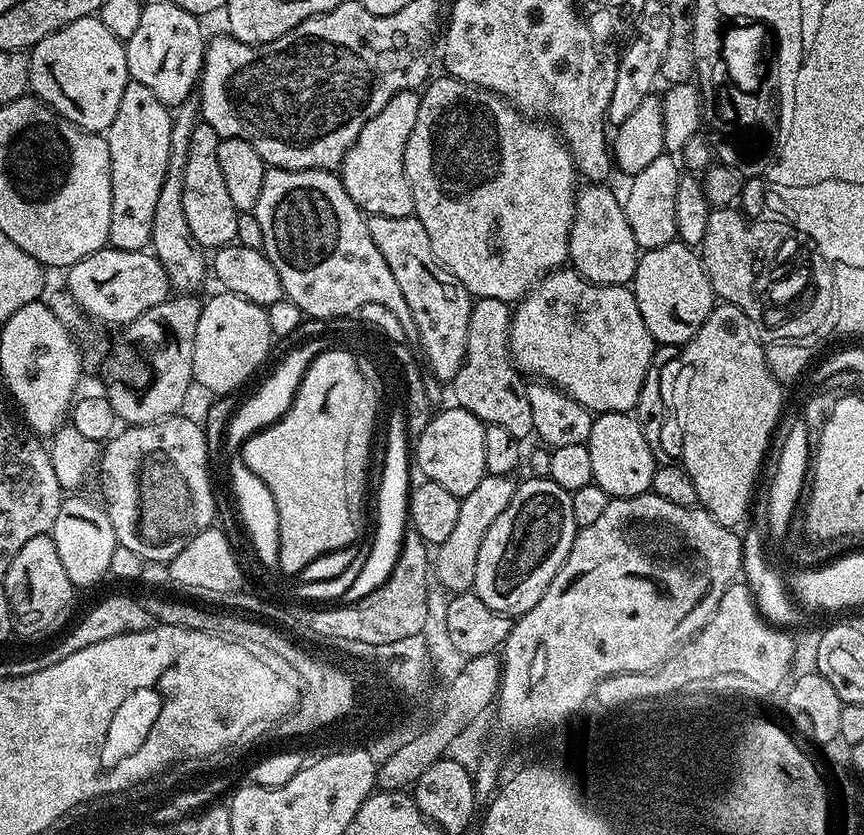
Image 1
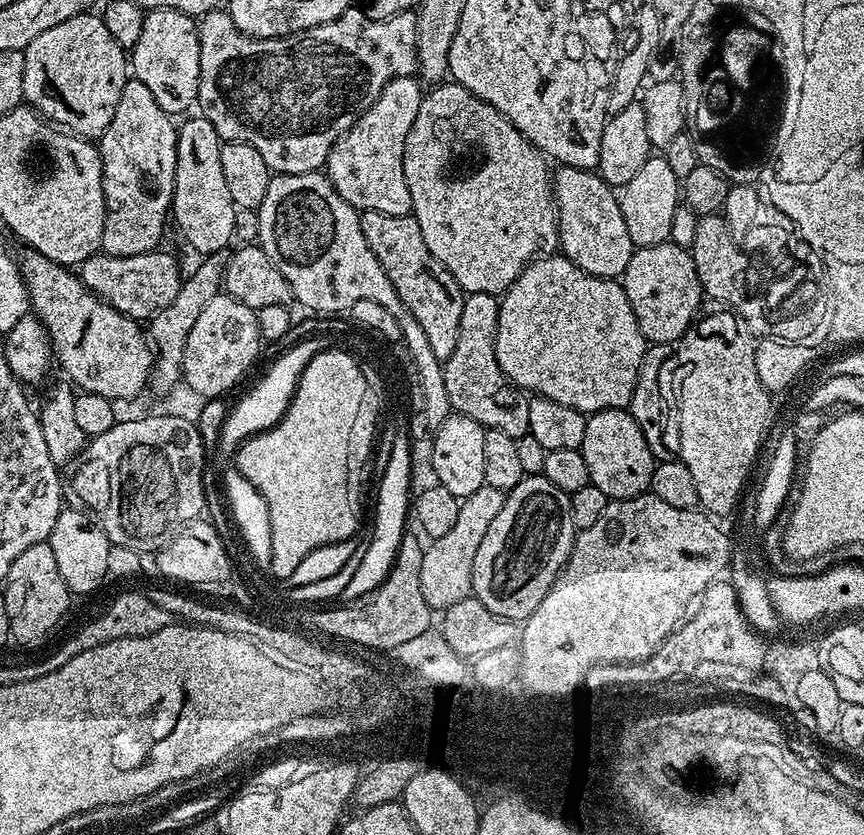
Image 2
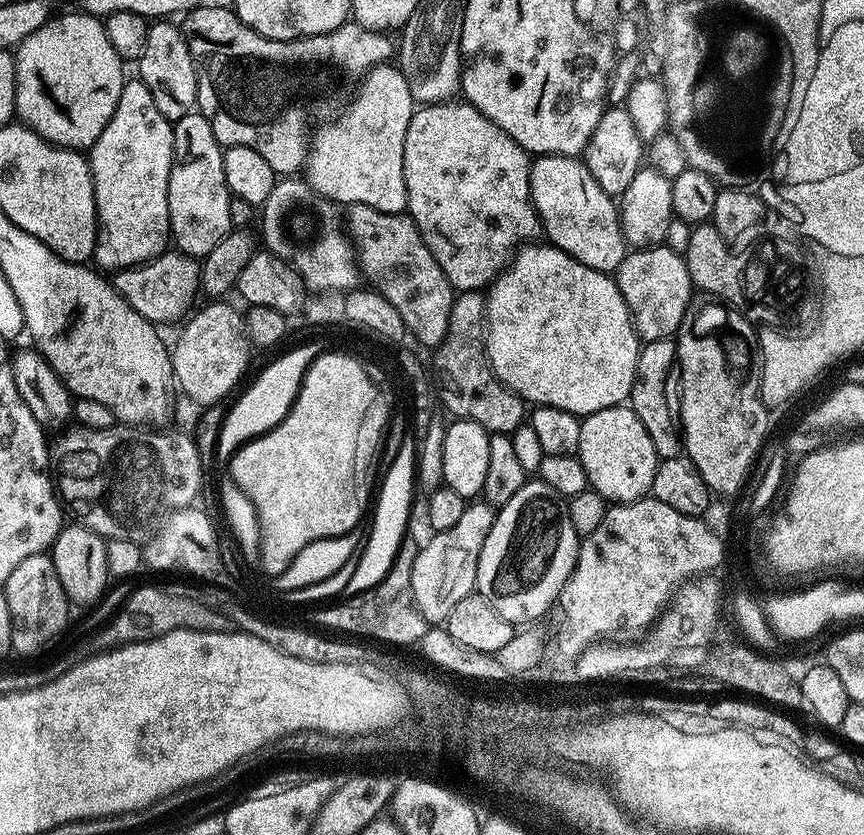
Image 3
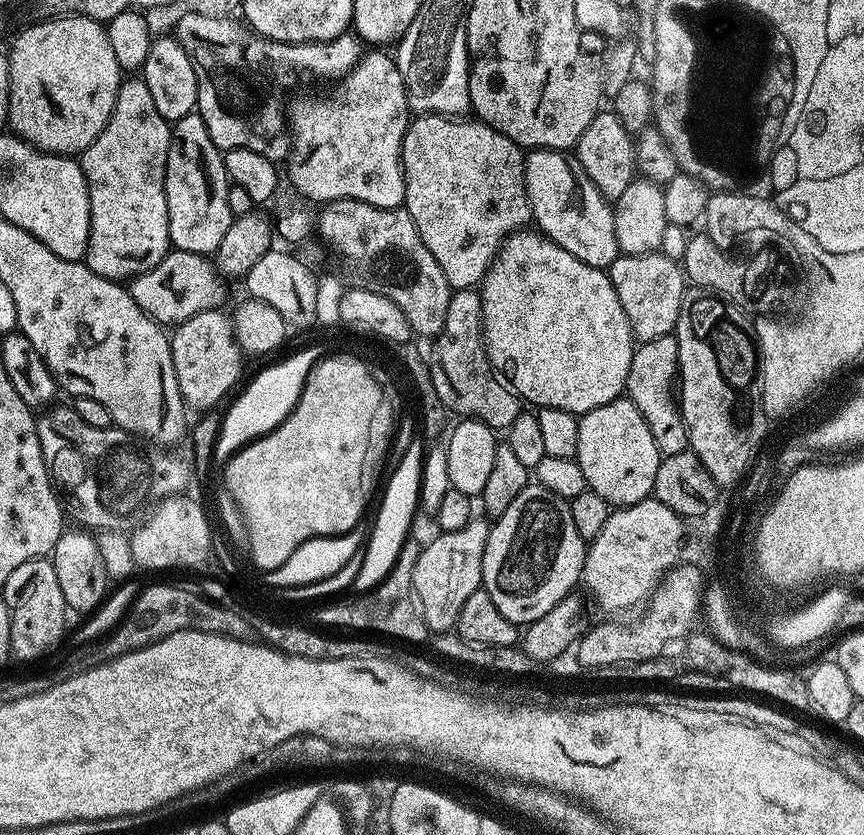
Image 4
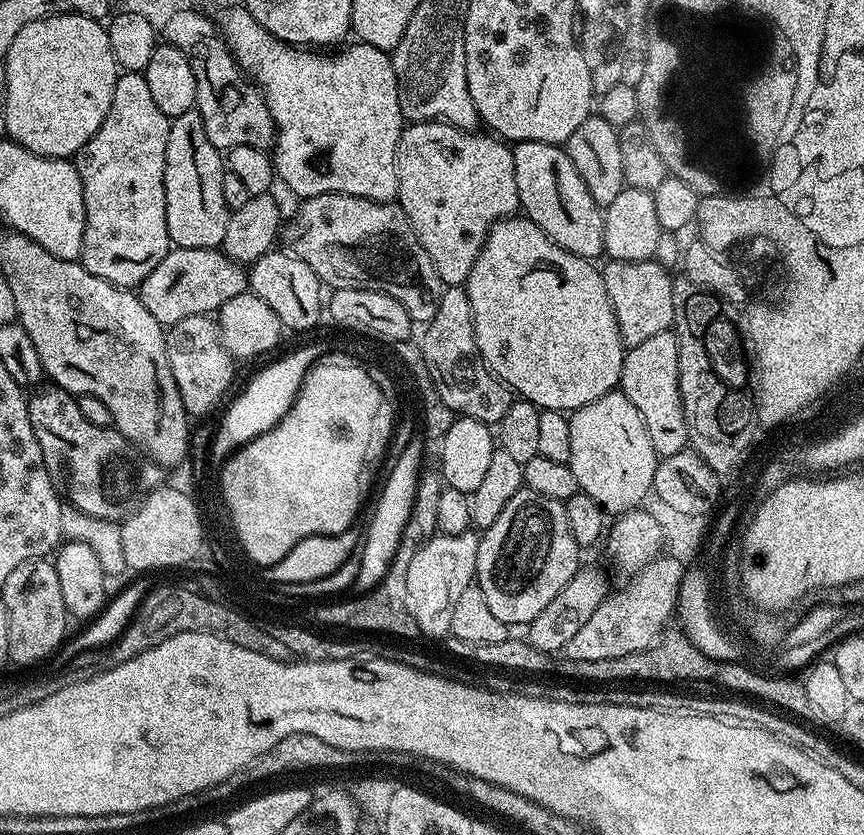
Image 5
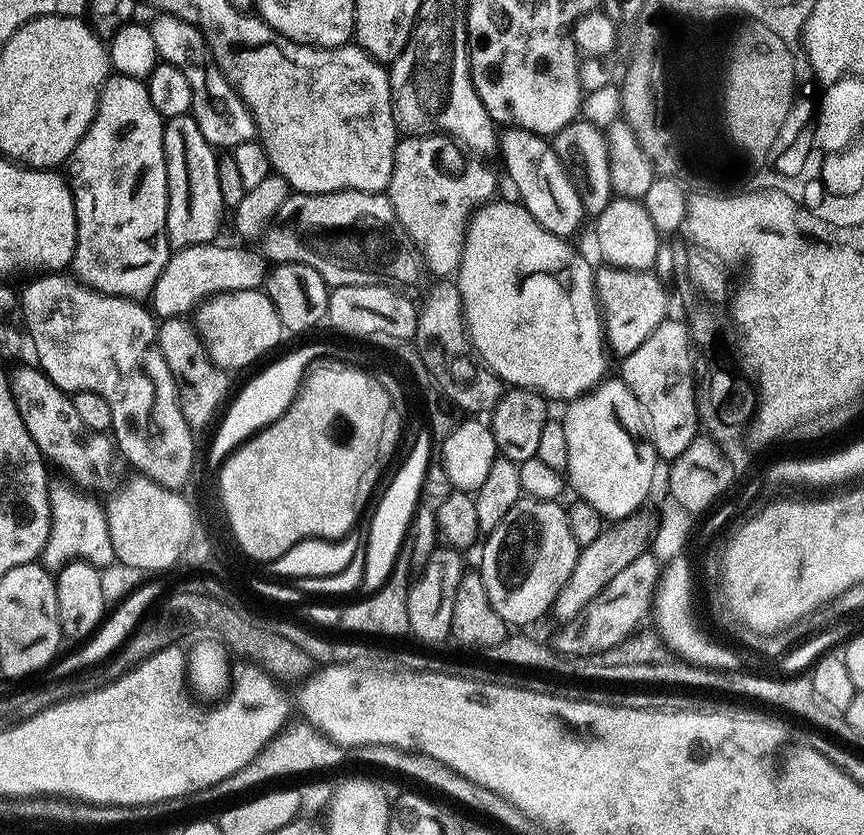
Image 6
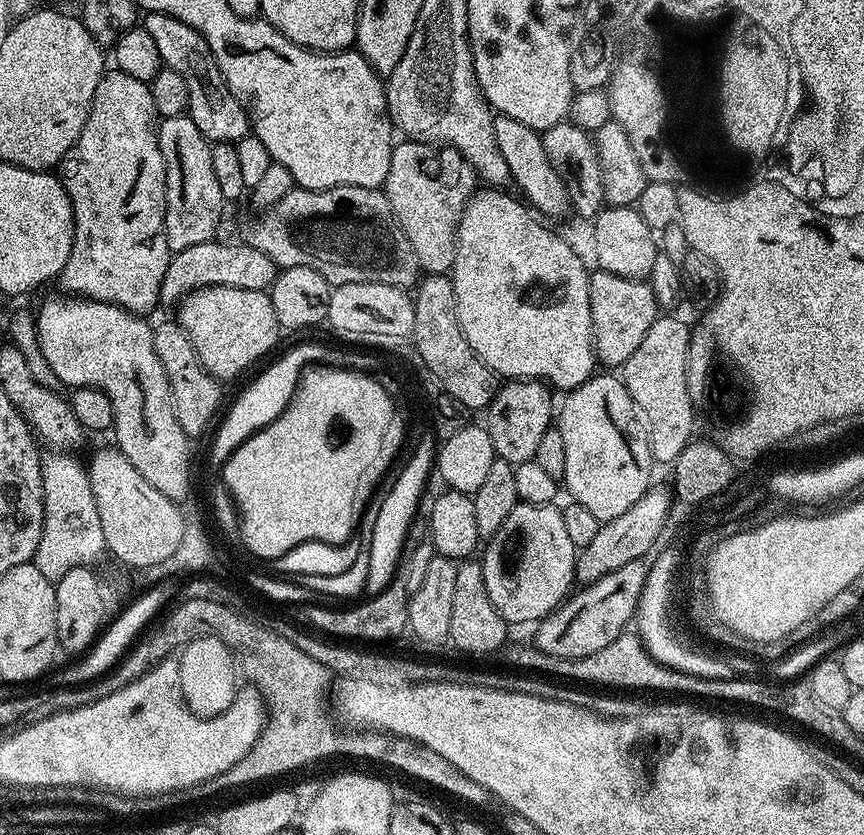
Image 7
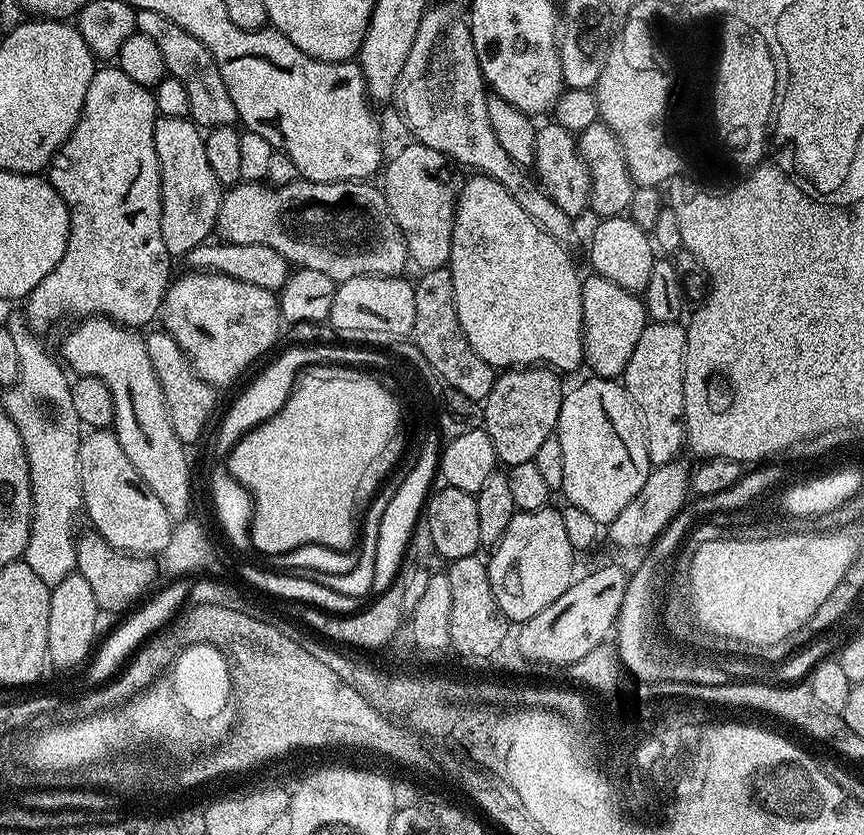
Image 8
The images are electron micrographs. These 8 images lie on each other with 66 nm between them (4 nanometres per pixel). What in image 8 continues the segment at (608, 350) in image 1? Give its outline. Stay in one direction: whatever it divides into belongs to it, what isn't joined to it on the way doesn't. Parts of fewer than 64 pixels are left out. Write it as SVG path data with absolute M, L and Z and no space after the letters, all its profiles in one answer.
M472 174L468 181L463 181L456 197L456 225L452 228L452 245L450 246L450 258L447 267L452 269L454 278L454 302L458 310L458 322L470 342L474 346L474 354L482 358L490 367L497 370L510 368L523 368L525 366L547 366L557 373L572 372L576 367L584 364L584 314L582 312L582 272L576 269L572 256L567 252L565 245L555 240L514 198L510 198L510 190L502 186L502 182L494 182L494 178Z

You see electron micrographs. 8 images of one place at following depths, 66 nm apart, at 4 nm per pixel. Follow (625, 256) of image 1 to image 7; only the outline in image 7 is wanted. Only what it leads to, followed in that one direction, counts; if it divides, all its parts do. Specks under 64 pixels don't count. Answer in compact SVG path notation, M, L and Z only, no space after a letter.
M497 115L492 121L494 138L498 142L498 150L502 150L502 158L506 158L506 166L510 166L511 181L518 184L524 193L523 199L541 217L564 216L570 212L568 191L550 158L546 158L546 146L541 133L535 132L530 126L516 122L514 118Z

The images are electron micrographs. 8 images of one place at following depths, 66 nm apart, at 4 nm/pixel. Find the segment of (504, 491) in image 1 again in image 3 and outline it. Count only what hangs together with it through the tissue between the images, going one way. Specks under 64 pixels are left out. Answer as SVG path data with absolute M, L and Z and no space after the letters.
M480 498L473 499L471 502L465 503L462 518L458 518L458 522L454 526L450 526L450 530L442 530L429 535L429 540L425 544L423 541L422 547L417 551L414 558L414 582L412 583L414 602L429 625L443 625L448 619L450 610L454 610L454 606L458 606L458 602L462 602L462 598L466 598L470 593L476 591L478 554L482 554L482 542L486 542L486 534L490 534L490 526L494 526L496 513L497 509L493 505Z

